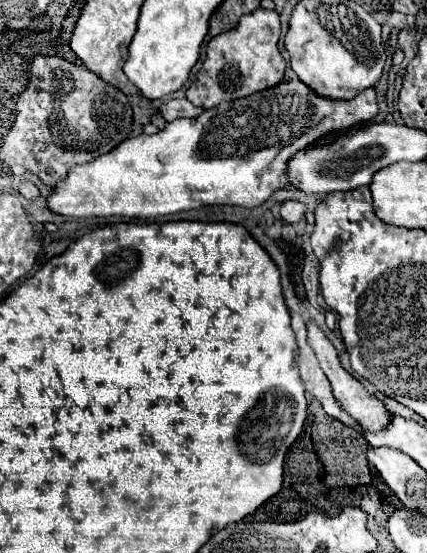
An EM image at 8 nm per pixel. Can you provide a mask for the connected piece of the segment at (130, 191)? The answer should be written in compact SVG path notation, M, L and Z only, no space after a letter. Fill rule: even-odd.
M299 79L281 81L277 87L269 87L249 97L223 101L219 107L203 111L197 119L179 119L167 123L167 127L155 135L139 135L123 141L115 151L101 155L99 159L71 167L65 181L61 181L49 195L47 205L51 211L69 217L137 217L153 219L169 213L197 209L205 205L237 205L257 207L271 197L277 189L289 185L287 163L291 155L319 143L327 135L349 131L351 127L373 121L379 115L377 91L373 87L355 95L355 99L323 99L315 95Z

